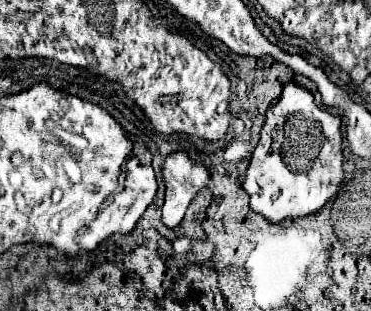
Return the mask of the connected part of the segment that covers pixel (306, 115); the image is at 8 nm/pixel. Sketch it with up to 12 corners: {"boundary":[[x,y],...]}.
{"boundary":[[289,83],[243,187],[271,223],[311,215],[345,179],[341,123]]}

